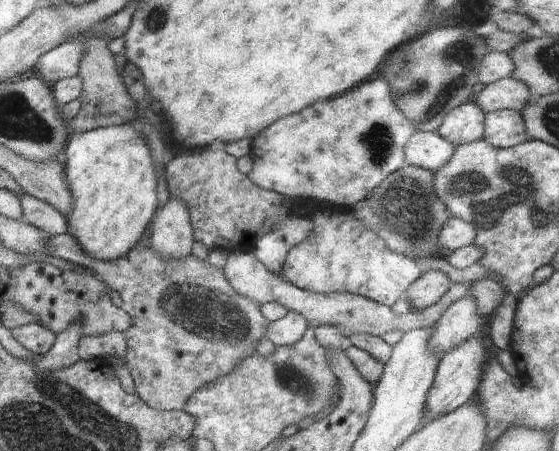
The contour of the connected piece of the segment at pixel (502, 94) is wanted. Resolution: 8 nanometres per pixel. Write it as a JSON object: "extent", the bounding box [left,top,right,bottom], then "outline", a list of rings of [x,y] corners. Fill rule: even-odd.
{"extent":[472,77,532,113],"outline":[[[512,77],[487,84],[472,98],[483,113],[502,109],[520,113],[530,99],[532,96],[527,84]]]}

